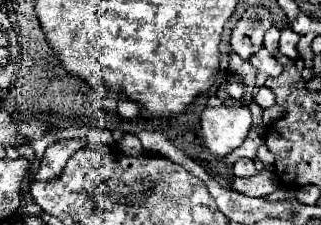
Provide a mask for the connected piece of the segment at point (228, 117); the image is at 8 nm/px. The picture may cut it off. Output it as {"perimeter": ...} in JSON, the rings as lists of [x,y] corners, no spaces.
{"perimeter":[[[205,108],[201,114],[203,150],[215,158],[225,158],[243,144],[251,128],[249,108]]]}

